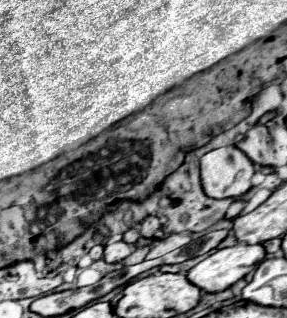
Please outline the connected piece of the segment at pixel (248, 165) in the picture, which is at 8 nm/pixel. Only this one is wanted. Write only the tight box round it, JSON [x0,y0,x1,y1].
[200,146,254,198]

